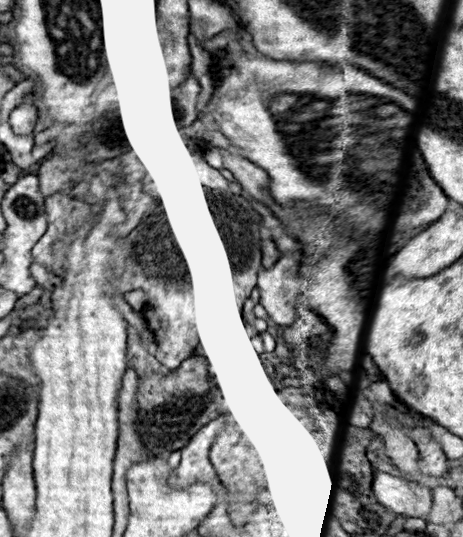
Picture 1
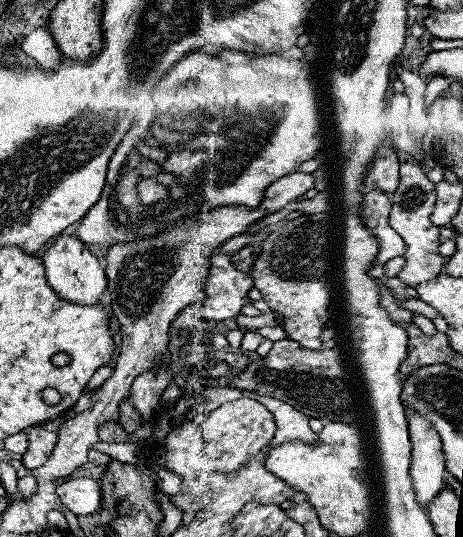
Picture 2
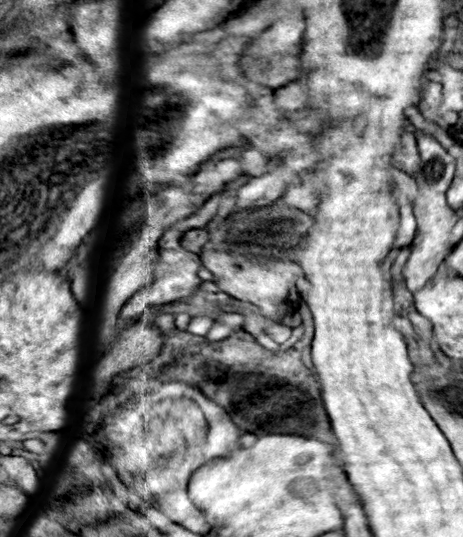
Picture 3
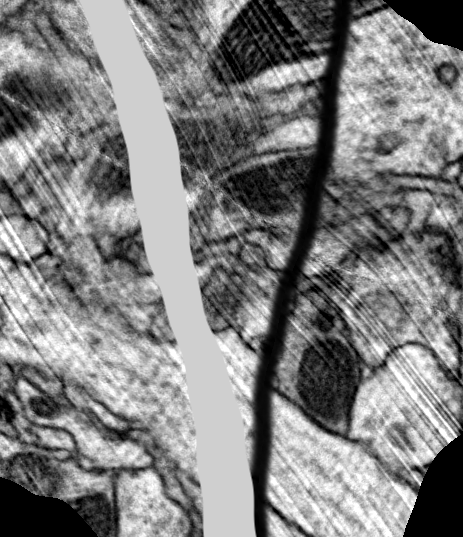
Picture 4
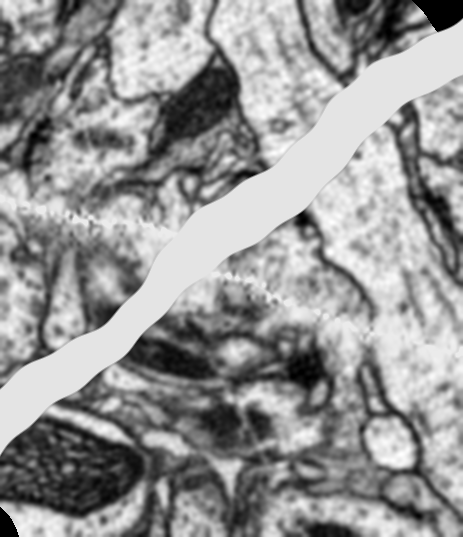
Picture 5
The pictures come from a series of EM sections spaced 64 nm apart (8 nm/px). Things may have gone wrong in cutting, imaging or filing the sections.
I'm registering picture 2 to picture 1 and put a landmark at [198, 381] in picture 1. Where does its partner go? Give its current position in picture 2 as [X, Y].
[280, 360]

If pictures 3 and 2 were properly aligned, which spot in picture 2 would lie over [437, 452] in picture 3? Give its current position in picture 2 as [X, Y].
[395, 458]

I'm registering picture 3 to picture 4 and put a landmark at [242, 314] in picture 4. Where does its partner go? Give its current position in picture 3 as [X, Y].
[272, 255]

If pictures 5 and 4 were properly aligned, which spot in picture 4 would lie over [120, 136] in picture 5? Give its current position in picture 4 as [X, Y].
[376, 314]

